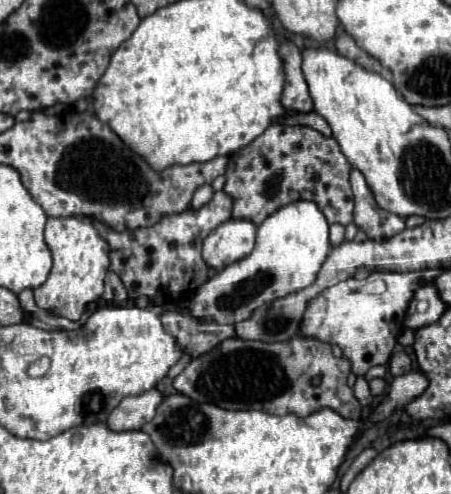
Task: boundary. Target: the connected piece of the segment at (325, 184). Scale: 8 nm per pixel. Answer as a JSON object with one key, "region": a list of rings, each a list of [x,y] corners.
{"region":[[[273,122],[259,138],[255,138],[249,146],[237,150],[237,154],[229,156],[227,164],[227,182],[225,192],[233,198],[233,216],[235,218],[249,218],[253,224],[261,224],[269,214],[277,208],[293,202],[293,200],[313,200],[317,202],[319,210],[325,214],[329,224],[343,224],[347,226],[353,220],[353,194],[349,186],[349,170],[351,164],[343,156],[339,144],[333,138],[321,136],[321,132],[301,126],[301,124],[281,124]]]}

